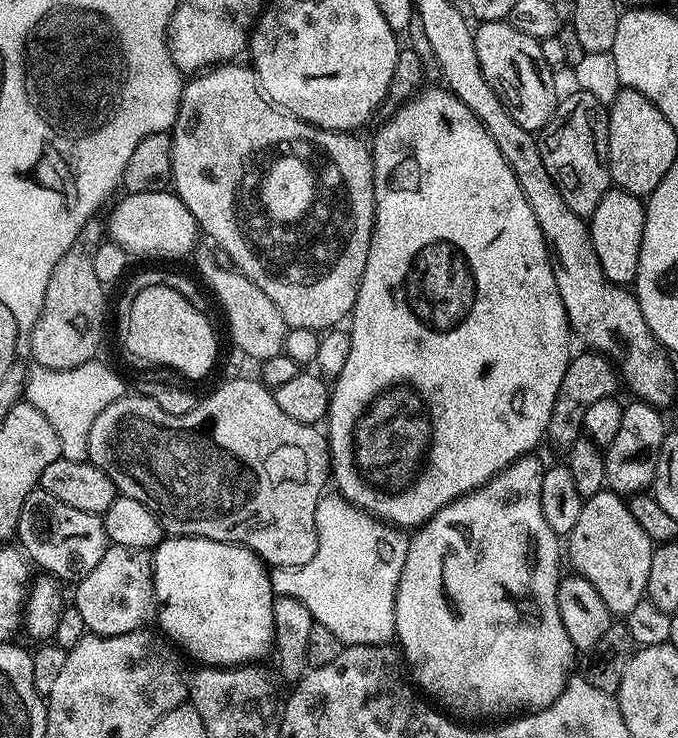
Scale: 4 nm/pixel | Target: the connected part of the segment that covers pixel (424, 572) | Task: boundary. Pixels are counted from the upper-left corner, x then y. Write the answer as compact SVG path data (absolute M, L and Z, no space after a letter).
M536 454L521 456L511 467L504 468L499 475L492 477L481 488L476 488L475 491L461 497L453 504L448 504L442 511L432 516L427 523L420 526L408 542L406 562L402 568L402 578L398 582L396 591L395 639L398 641L410 676L410 671L412 671L411 679L414 681L415 687L421 693L431 697L441 709L447 710L453 717L463 718L468 722L484 722L487 721L484 720L487 716L508 718L513 714L538 712L541 708L550 706L554 702L554 698L558 698L565 681L573 671L574 649L570 642L570 634L566 634L566 626L562 626L562 618L558 614L558 598L556 597L562 579L562 571L560 572L562 540L554 530L550 530L550 526L542 514L542 478L545 465L540 464L538 457L539 455Z

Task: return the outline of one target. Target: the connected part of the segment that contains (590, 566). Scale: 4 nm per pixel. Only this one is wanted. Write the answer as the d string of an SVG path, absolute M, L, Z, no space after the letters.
M605 490L584 501L578 522L566 537L566 560L572 563L575 575L586 578L598 590L613 617L626 618L646 598L653 547L654 541L630 514L627 499L619 492Z

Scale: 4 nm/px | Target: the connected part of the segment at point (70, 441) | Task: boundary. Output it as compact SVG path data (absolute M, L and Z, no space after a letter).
M93 358L84 364L79 364L76 368L42 368L33 367L27 373L23 399L29 404L33 404L42 415L46 418L46 422L50 422L50 426L54 426L54 434L58 434L58 442L60 443L60 455L70 462L84 462L88 459L88 435L90 434L90 426L94 426L94 418L98 418L98 414L102 414L102 410L106 410L106 406L110 406L110 402L114 402L119 396L125 395L124 380L120 376L115 376L110 369L104 364L99 364L99 359Z

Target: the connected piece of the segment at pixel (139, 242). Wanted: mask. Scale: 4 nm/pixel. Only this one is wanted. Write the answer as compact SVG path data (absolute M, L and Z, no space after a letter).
M149 190L147 192L132 192L122 196L122 200L113 208L109 220L106 220L106 232L111 240L118 246L122 246L122 250L128 252L129 257L136 258L136 256L145 256L148 260L180 260L183 256L191 257L197 251L196 236L198 237L198 225L194 214L190 214L187 206L180 201L180 197L172 190Z

